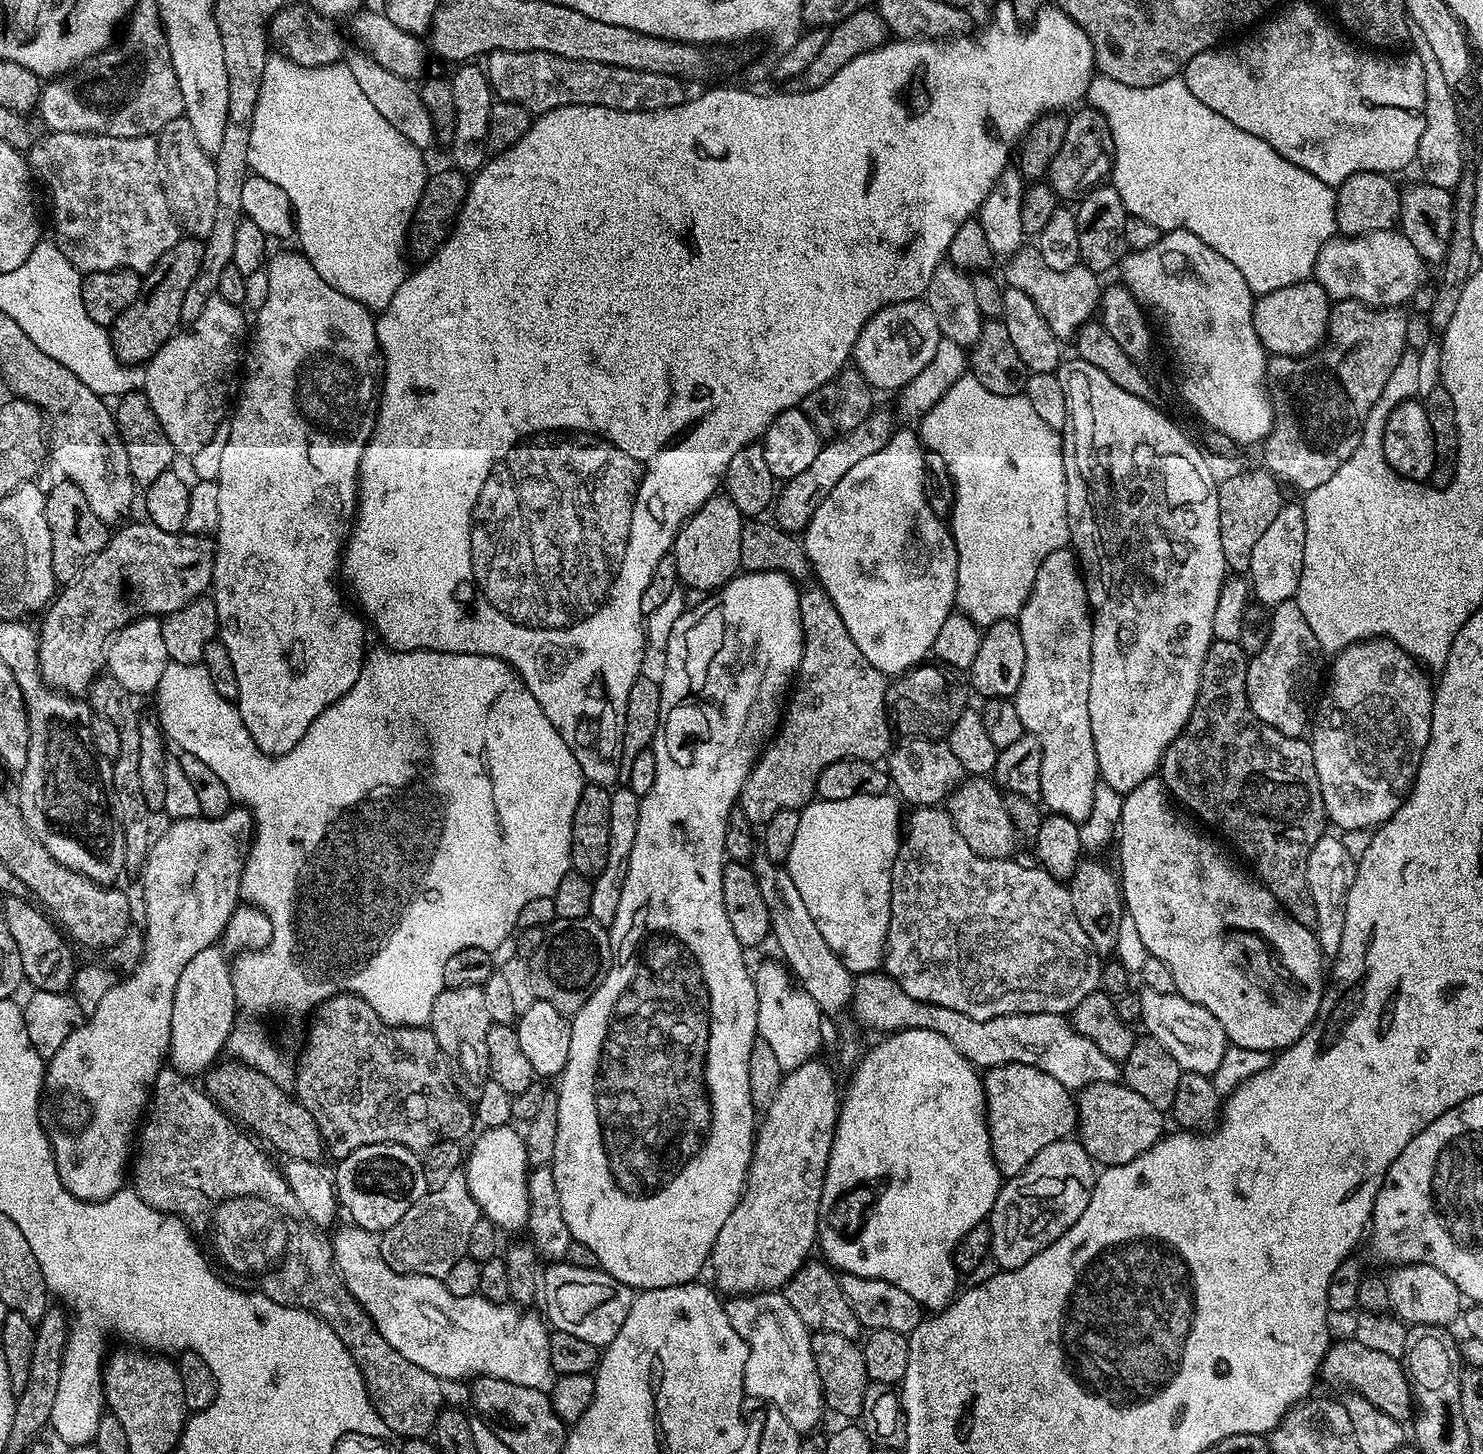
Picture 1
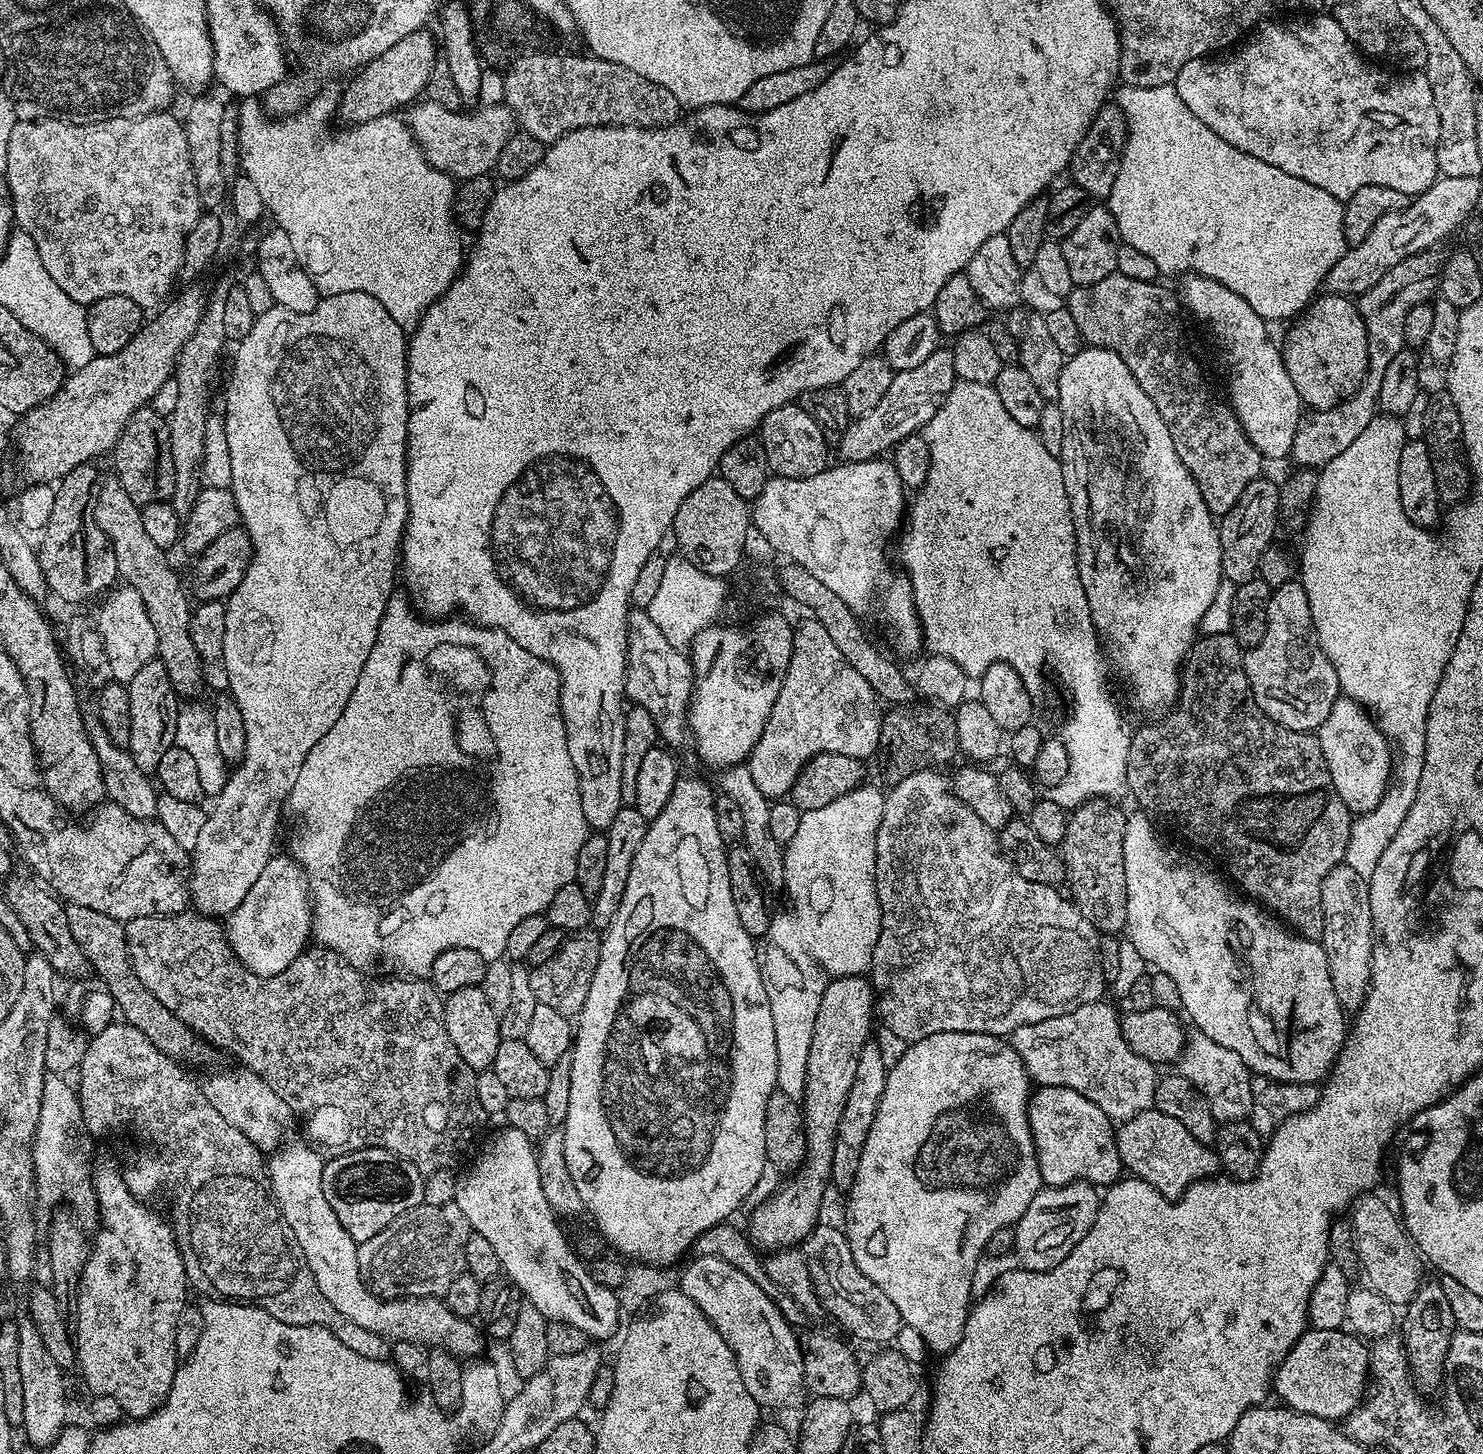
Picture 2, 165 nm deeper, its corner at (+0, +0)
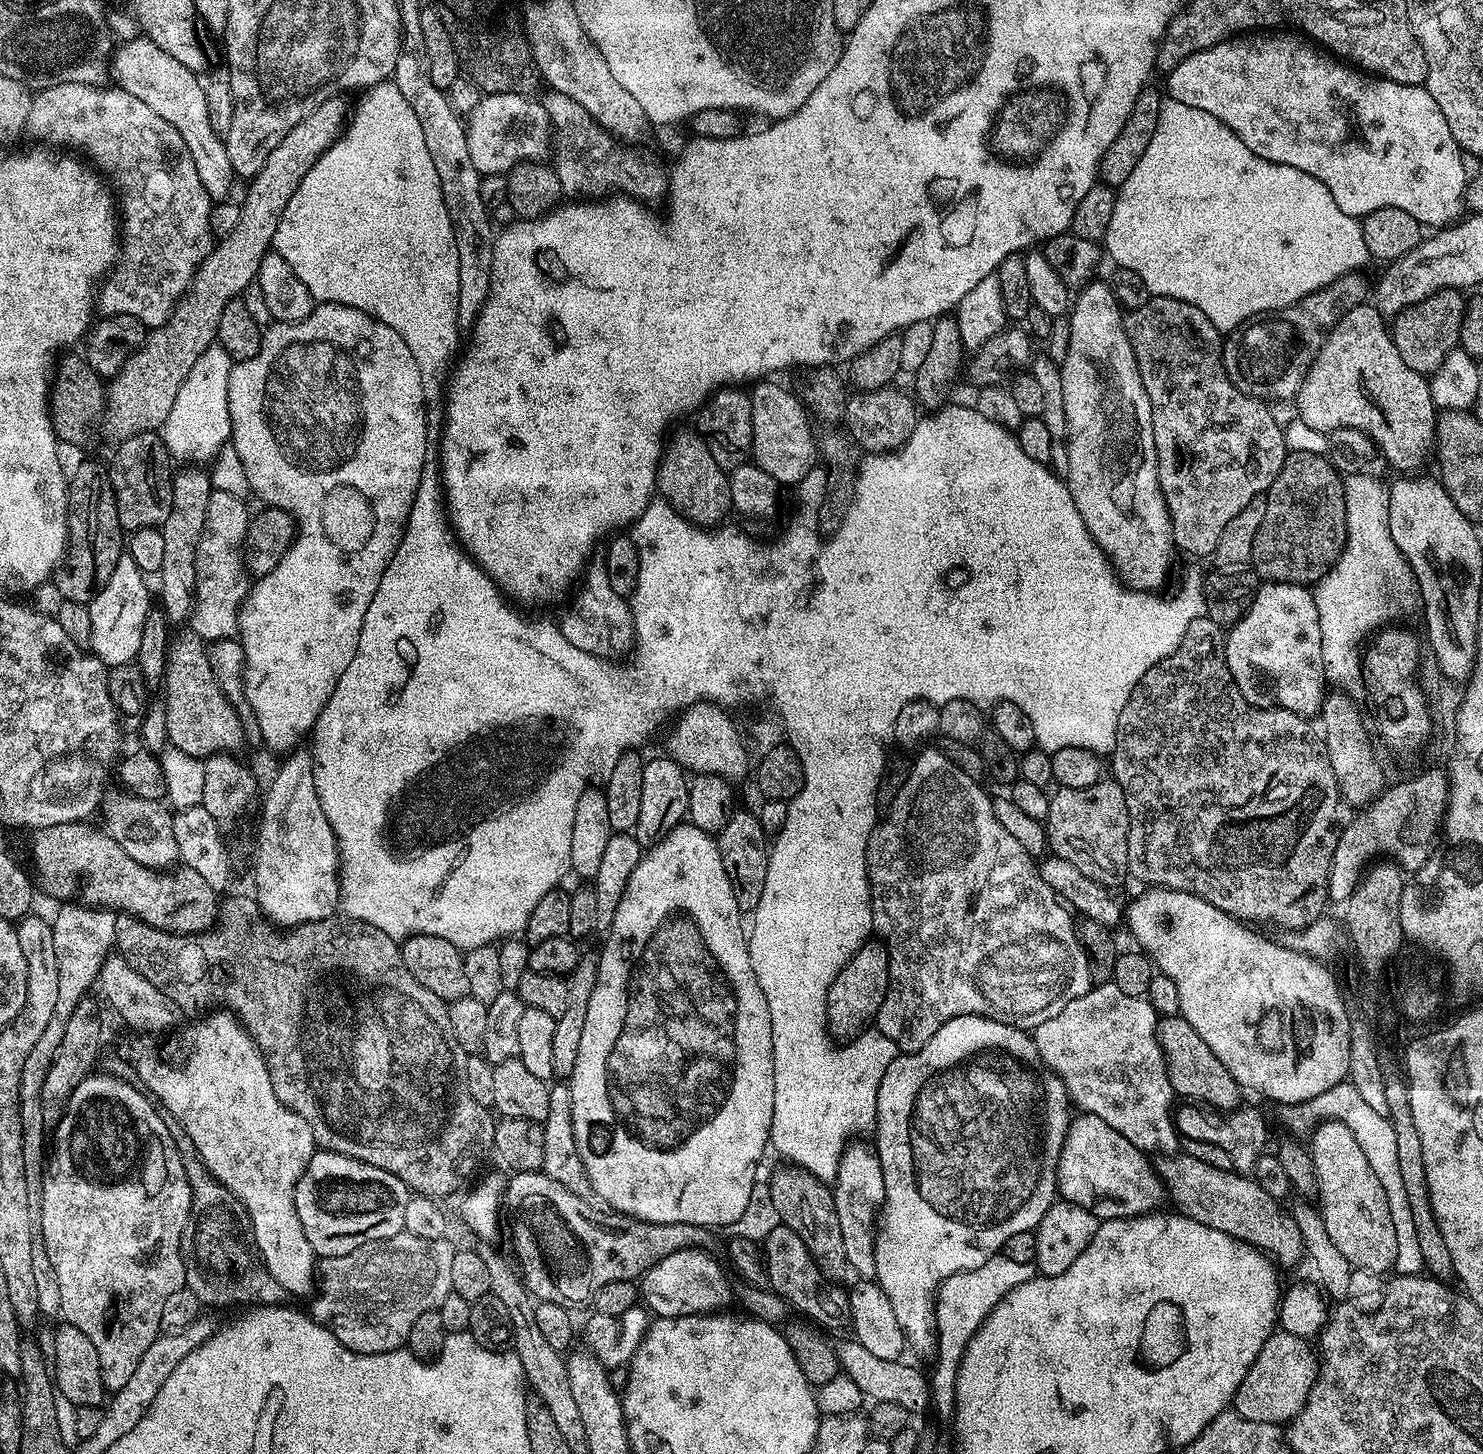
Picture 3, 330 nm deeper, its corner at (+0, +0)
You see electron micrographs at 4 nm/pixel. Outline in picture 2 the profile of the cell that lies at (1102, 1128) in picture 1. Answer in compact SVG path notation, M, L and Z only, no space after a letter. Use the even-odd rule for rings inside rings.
M1155 1106L1123 1121L1116 1128L1116 1145L1121 1165L1127 1171L1129 1168L1135 1179L1145 1180L1154 1186L1154 1190L1167 1200L1179 1200L1189 1186L1215 1177L1222 1168L1220 1157L1209 1145L1198 1142L1182 1122L1170 1118L1170 1114L1162 1114Z

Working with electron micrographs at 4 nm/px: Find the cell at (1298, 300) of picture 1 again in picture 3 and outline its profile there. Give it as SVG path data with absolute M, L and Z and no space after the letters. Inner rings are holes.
M1365 302L1354 306L1344 317L1339 320L1332 328L1332 333L1326 338L1326 342L1322 346L1322 350L1314 362L1310 366L1310 370L1306 374L1306 378L1302 382L1302 386L1296 391L1294 397L1294 405L1300 411L1300 420L1309 428L1312 432L1325 432L1325 434L1331 434L1344 427L1356 427L1367 432L1374 441L1375 445L1379 448L1384 456L1393 464L1396 468L1404 468L1400 470L1416 470L1420 463L1424 460L1424 455L1429 455L1430 449L1434 444L1434 437L1436 435L1436 418L1438 415L1438 409L1436 404L1431 398L1431 386L1429 381L1426 379L1425 373L1415 372L1410 370L1410 366L1406 366L1406 362L1402 362L1402 354L1398 354L1398 346L1394 346L1392 341L1392 333L1389 325L1386 323L1386 317L1376 308L1375 303Z

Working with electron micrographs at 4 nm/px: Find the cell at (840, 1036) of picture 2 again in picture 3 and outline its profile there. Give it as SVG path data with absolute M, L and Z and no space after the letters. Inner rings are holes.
M866 942L842 966L828 991L828 1031L833 1037L856 1038L875 1021L888 989L888 951L879 942Z

